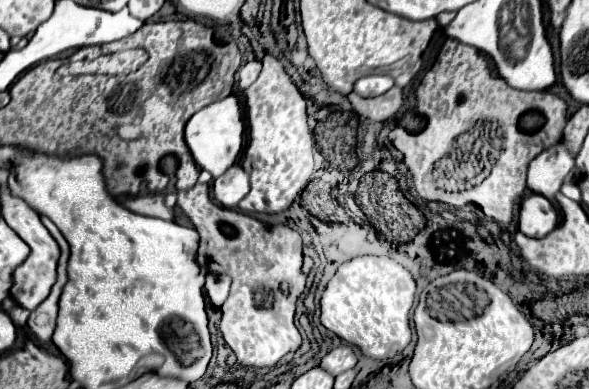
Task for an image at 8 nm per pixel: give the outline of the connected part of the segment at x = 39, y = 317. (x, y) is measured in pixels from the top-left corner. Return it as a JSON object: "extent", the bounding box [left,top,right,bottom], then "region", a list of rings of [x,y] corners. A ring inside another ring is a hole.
{"extent":[28,249,68,343],"region":[[[64,249],[64,255],[60,257],[60,263],[58,263],[58,279],[56,279],[48,299],[36,311],[32,311],[30,319],[28,319],[28,327],[30,327],[32,335],[42,343],[48,343],[52,339],[52,333],[54,333],[54,323],[56,323],[56,315],[58,315],[58,299],[60,299],[62,287],[68,281],[66,263],[68,263],[68,255]]]}

